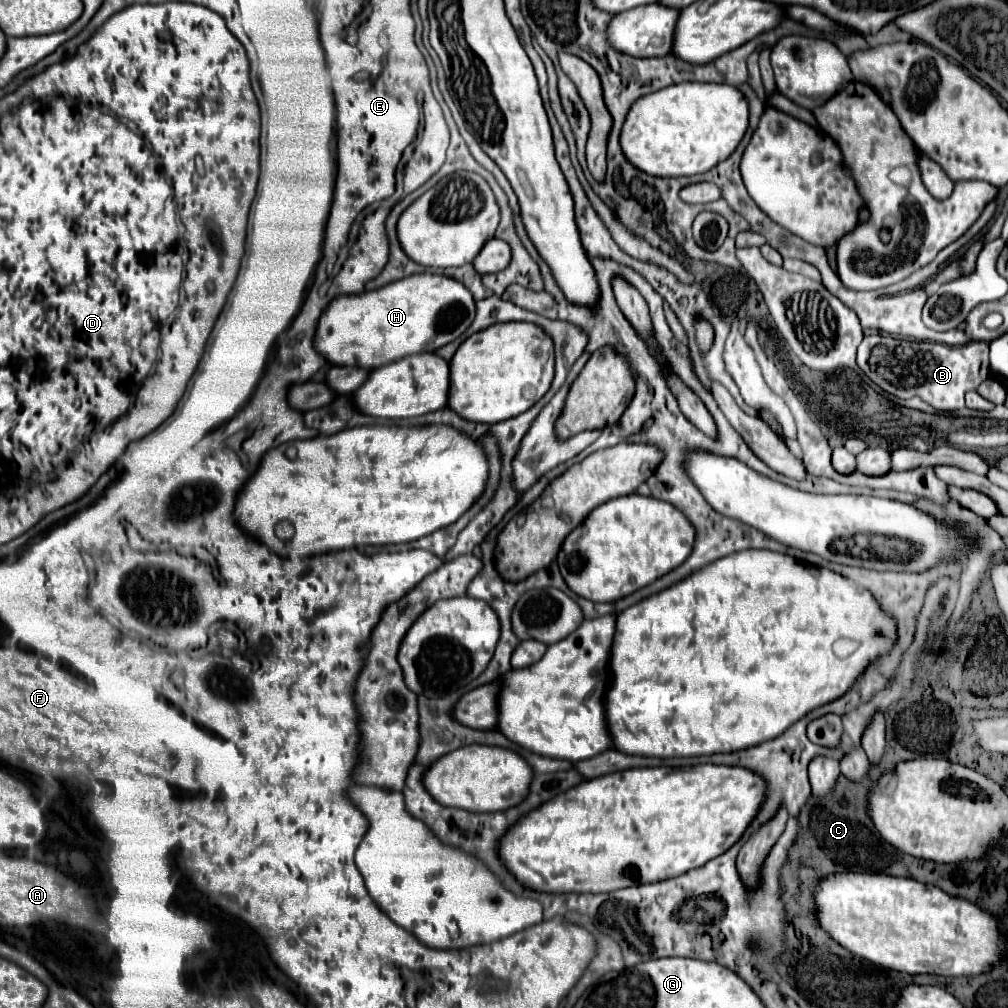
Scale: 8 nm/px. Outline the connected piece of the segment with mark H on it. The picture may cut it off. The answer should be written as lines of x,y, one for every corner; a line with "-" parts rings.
415,274
395,280
373,292
341,294
339,298
333,298
317,320
313,342
315,352
321,354
321,358
325,358
333,366
361,366
363,370
373,370
409,354
439,350
441,346
461,336
471,326
473,318
475,302
461,282
437,274

